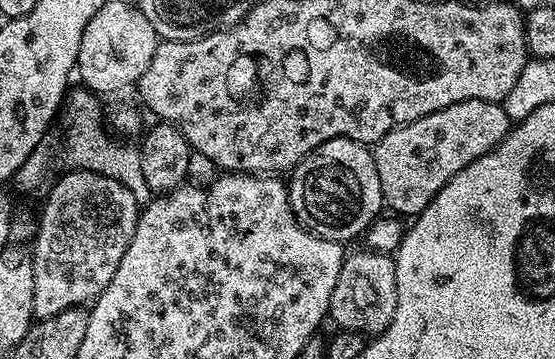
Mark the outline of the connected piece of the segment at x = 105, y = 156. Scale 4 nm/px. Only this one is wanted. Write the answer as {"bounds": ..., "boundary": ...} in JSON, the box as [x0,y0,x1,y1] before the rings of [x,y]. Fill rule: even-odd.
{"bounds":[63,87,153,206],"boundary":[[[84,87],[77,88],[70,91],[65,104],[67,128],[63,140],[63,154],[67,166],[73,170],[105,174],[128,188],[140,206],[146,205],[147,201],[152,199],[153,193],[149,190],[149,186],[145,186],[138,147],[134,145],[131,147],[107,136],[102,124],[105,118],[101,116],[100,99]]]}

